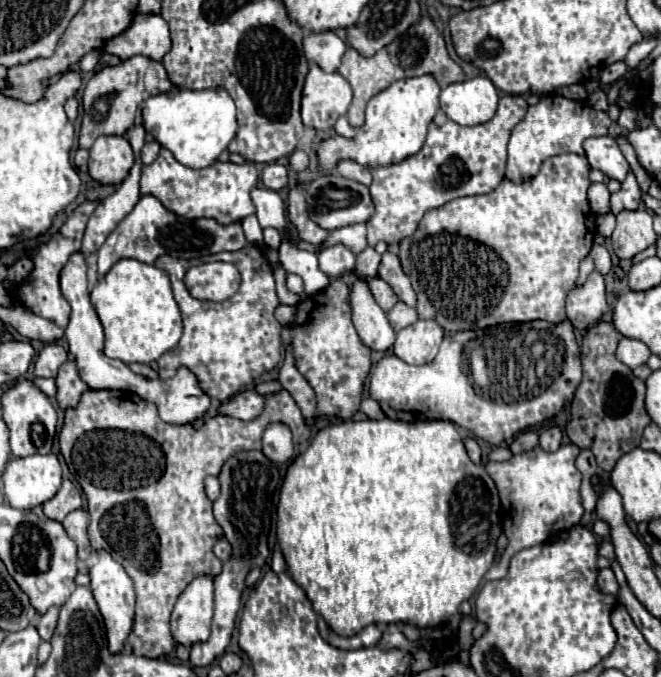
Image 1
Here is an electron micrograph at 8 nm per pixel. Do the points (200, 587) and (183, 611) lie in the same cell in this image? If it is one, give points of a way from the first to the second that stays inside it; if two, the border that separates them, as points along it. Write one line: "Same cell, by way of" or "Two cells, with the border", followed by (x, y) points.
Same cell, by way of (189, 610)

